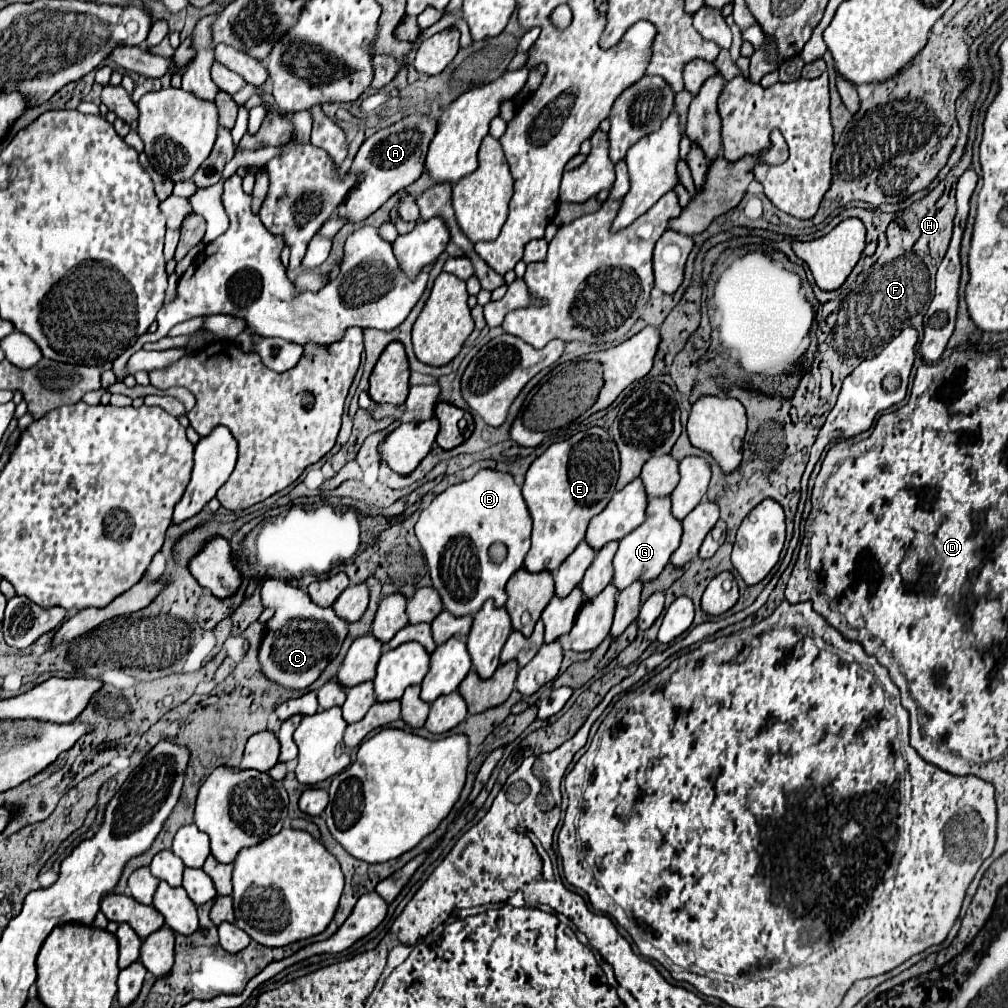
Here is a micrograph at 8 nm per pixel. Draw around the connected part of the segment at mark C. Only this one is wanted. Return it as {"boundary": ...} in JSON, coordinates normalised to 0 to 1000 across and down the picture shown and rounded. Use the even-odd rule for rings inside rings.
{"boundary":[[[265,575],[259,583],[263,603],[273,603],[273,611],[265,617],[265,627],[259,637],[259,665],[279,681],[301,685],[311,679],[322,661],[336,649],[344,631],[344,617],[334,613],[330,603],[318,603],[309,597],[307,589],[283,579],[281,575]]]}

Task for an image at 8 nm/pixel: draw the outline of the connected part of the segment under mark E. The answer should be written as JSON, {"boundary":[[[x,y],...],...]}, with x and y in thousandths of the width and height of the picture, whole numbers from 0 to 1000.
{"boundary":[[[594,423],[576,427],[561,438],[547,440],[535,454],[529,456],[519,478],[519,494],[529,516],[527,546],[519,558],[523,567],[549,567],[557,562],[557,558],[578,536],[584,516],[604,500],[610,488],[612,468],[612,442],[606,438],[604,429]]]}

